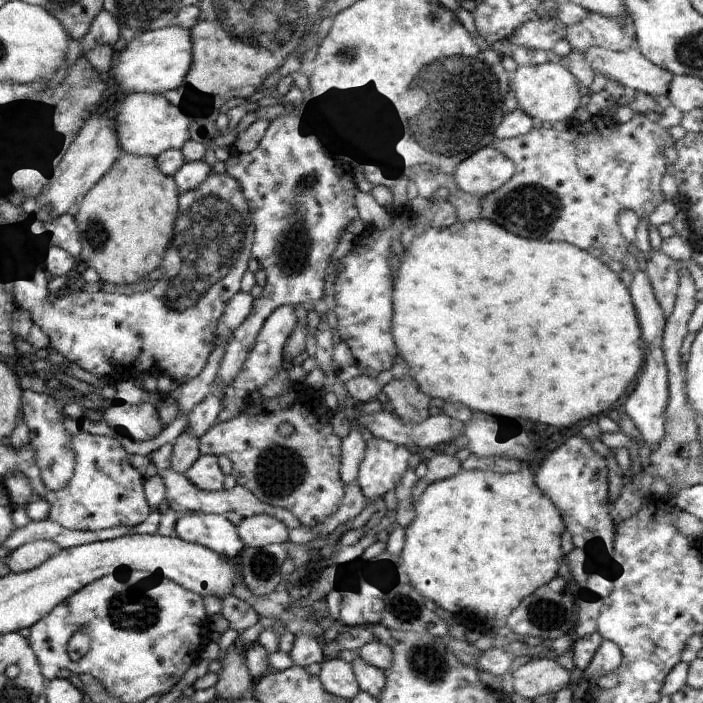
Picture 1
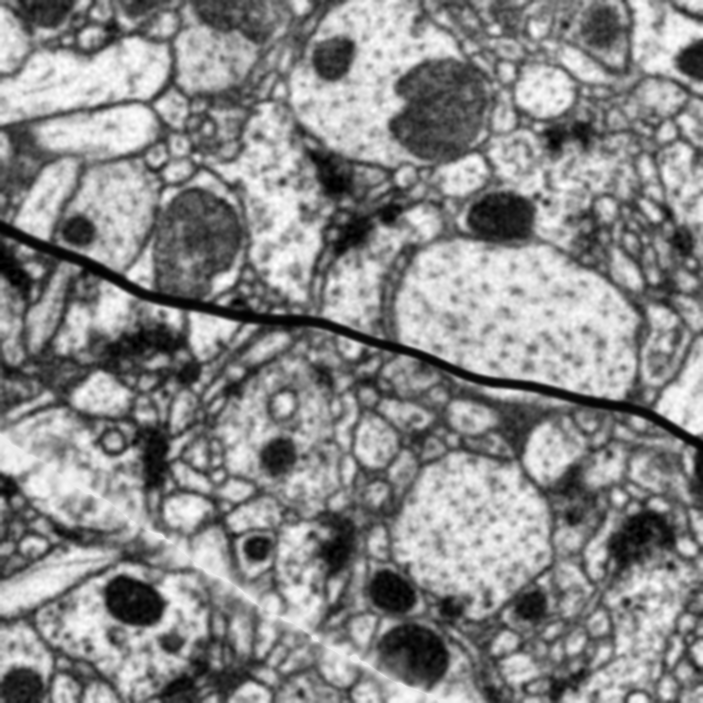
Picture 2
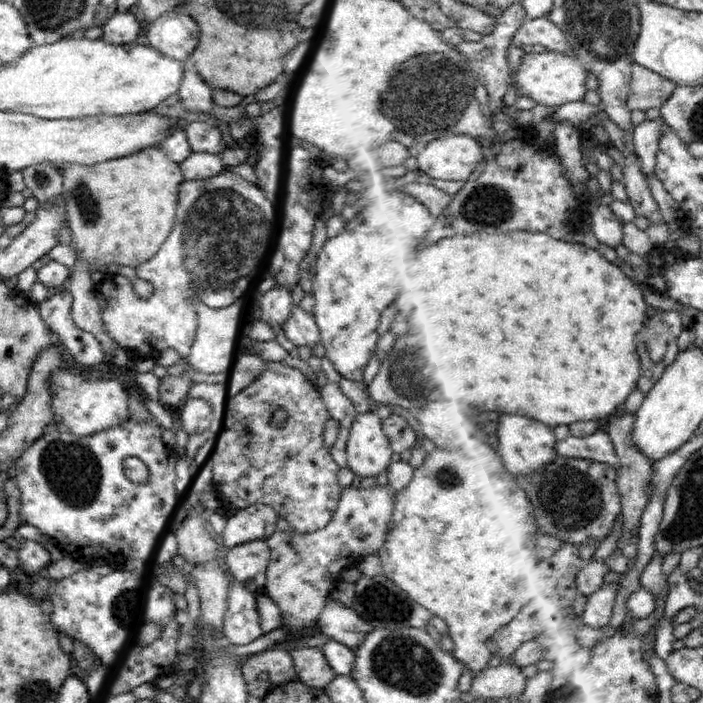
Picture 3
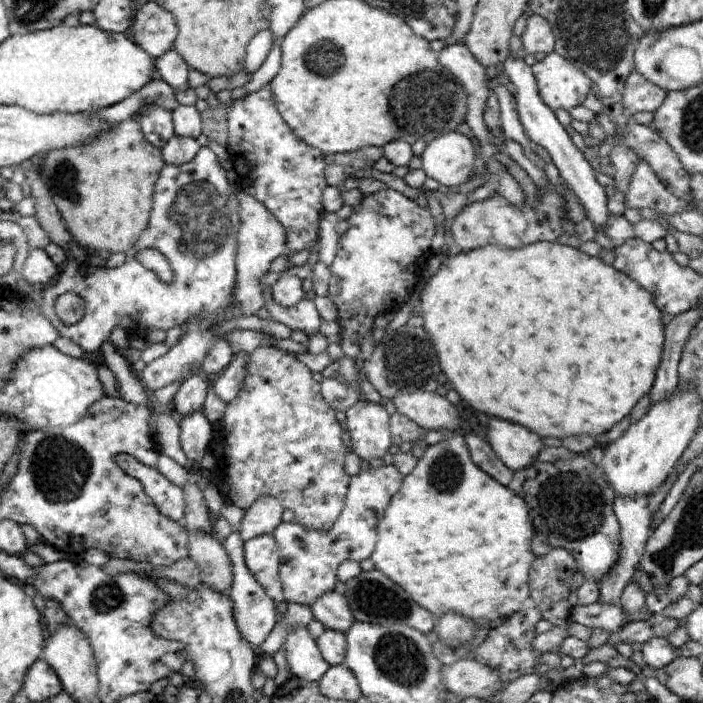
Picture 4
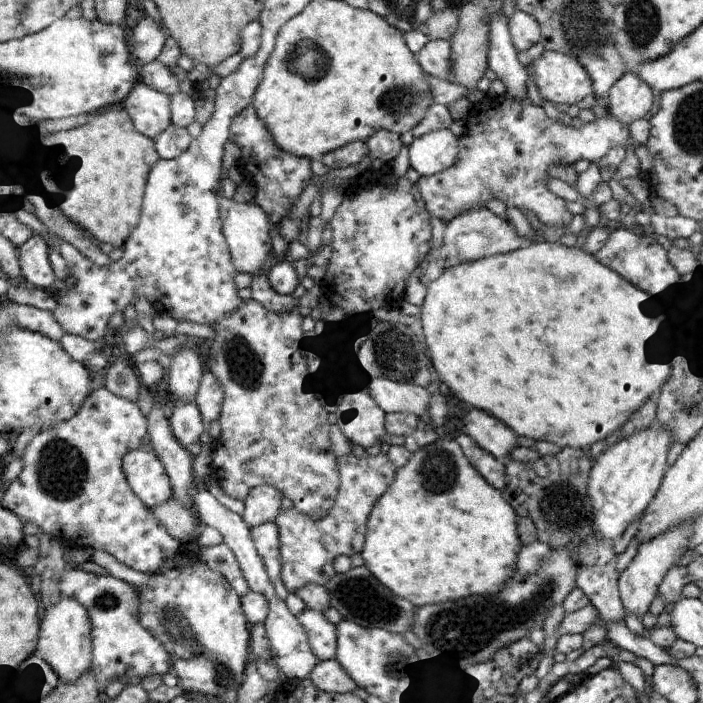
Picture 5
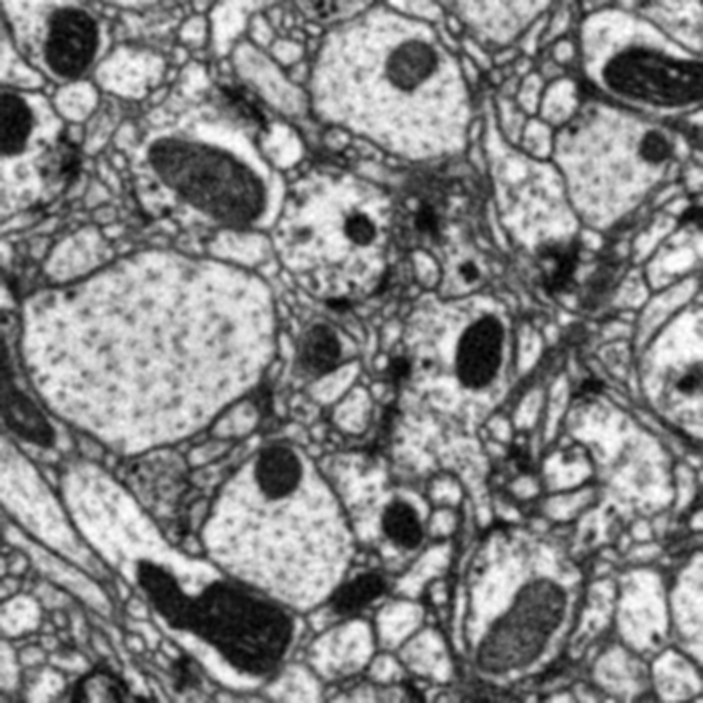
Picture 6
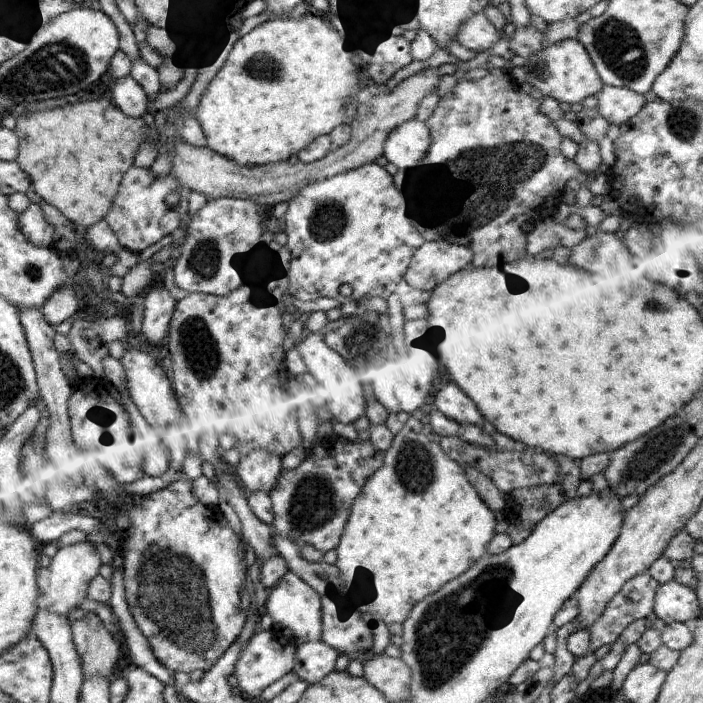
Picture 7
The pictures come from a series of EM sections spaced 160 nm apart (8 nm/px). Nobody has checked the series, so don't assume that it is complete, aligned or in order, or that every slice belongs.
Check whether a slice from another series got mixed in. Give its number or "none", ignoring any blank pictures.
none

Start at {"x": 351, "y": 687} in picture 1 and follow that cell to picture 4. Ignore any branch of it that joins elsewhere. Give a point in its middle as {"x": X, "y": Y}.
{"x": 307, "y": 663}

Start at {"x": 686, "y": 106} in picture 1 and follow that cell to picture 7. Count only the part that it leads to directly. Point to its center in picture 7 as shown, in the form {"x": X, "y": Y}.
{"x": 618, "y": 105}

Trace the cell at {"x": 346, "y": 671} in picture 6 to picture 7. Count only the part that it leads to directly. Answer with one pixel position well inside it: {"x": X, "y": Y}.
{"x": 344, "y": 629}

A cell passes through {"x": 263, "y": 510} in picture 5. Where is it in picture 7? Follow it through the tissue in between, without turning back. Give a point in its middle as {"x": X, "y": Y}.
{"x": 258, "y": 472}

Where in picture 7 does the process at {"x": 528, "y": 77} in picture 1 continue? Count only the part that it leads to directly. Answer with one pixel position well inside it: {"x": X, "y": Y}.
{"x": 563, "y": 71}

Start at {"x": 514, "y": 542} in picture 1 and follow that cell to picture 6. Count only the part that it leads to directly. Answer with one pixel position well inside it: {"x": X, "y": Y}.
{"x": 276, "y": 525}

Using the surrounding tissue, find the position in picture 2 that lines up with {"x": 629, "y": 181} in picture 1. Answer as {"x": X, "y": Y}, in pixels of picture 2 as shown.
{"x": 620, "y": 186}

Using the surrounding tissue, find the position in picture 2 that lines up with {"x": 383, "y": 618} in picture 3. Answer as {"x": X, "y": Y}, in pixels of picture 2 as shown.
{"x": 382, "y": 605}

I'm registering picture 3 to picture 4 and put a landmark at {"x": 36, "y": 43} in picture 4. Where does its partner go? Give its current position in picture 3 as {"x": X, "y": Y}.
{"x": 46, "y": 51}

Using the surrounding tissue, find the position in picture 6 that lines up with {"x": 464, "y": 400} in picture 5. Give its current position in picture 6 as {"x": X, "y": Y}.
{"x": 238, "y": 400}

